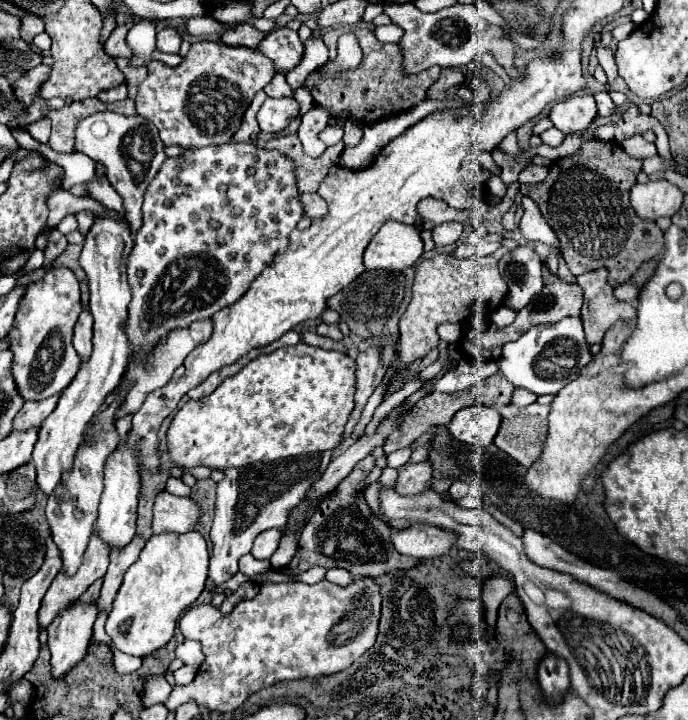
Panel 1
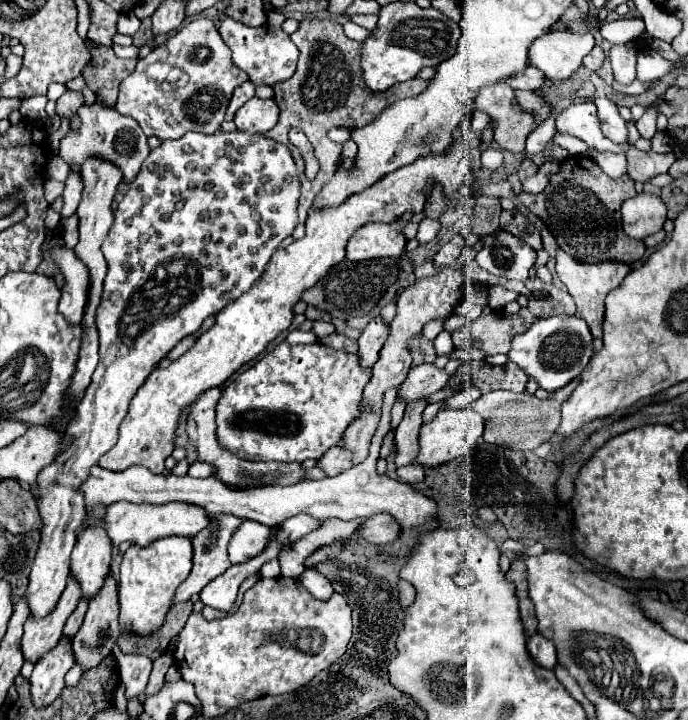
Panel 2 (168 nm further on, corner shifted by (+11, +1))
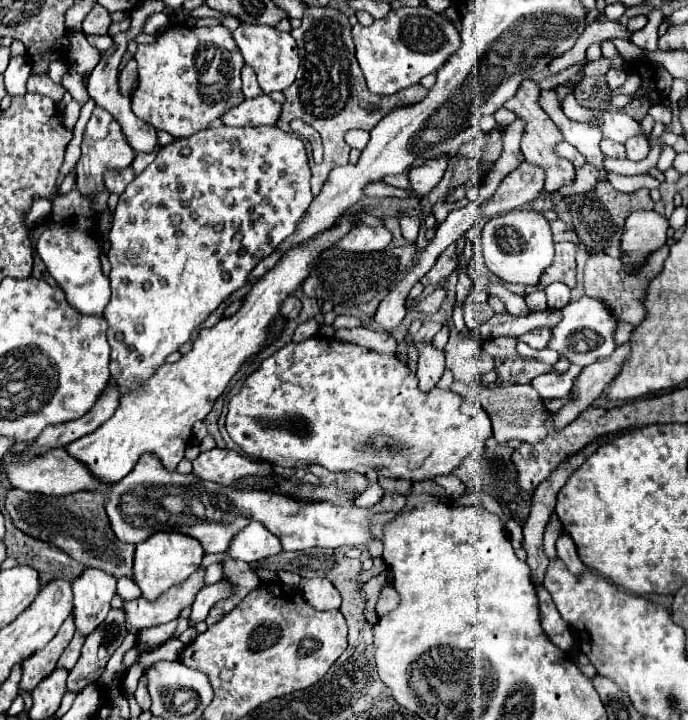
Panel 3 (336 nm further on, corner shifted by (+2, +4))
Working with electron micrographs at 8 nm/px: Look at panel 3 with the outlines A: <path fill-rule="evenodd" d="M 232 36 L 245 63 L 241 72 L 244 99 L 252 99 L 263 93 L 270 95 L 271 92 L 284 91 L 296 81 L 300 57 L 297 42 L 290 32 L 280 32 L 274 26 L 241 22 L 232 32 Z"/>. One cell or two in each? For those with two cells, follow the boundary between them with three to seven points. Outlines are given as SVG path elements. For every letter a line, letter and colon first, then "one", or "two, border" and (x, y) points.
A: two, border (245, 65), (248, 65), (253, 70), (257, 84), (263, 92)

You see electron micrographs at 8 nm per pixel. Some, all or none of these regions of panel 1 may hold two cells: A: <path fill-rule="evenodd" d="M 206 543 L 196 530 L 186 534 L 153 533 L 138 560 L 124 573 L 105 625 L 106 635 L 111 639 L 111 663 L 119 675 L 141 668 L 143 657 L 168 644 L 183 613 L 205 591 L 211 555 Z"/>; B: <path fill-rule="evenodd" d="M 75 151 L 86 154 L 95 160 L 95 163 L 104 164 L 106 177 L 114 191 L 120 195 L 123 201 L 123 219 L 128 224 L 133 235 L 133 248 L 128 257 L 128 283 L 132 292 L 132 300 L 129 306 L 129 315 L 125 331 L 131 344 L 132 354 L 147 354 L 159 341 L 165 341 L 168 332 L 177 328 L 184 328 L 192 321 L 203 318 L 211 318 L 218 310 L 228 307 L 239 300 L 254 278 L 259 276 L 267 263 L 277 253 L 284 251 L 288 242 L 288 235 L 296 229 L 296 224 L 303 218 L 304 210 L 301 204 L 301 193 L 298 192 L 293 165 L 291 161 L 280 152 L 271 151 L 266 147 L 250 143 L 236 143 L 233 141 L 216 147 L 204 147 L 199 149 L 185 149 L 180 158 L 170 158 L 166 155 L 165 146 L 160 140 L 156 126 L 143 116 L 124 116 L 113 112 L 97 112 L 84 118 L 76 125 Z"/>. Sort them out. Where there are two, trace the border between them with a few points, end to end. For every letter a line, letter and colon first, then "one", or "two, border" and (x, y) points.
A: two, border (111, 650), (116, 649), (142, 657)
B: two, border (169, 157), (146, 188), (142, 203), (142, 223), (134, 235)

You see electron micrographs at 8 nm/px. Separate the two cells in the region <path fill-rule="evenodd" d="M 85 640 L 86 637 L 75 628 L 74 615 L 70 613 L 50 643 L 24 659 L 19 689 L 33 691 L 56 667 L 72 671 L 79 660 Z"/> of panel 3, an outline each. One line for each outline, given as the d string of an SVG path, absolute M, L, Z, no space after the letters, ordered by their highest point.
M70 613L50 643L24 659L20 690L33 691L42 679L46 679L46 676L56 669L60 655L64 653L66 646L72 641L75 631L77 629L75 628L74 615Z
M75 631L74 637L72 637L72 641L68 643L68 646L66 646L64 653L60 655L60 659L57 663L58 669L72 671L72 668L74 668L74 665L79 660L79 656L85 640L86 637L81 635L79 631Z

